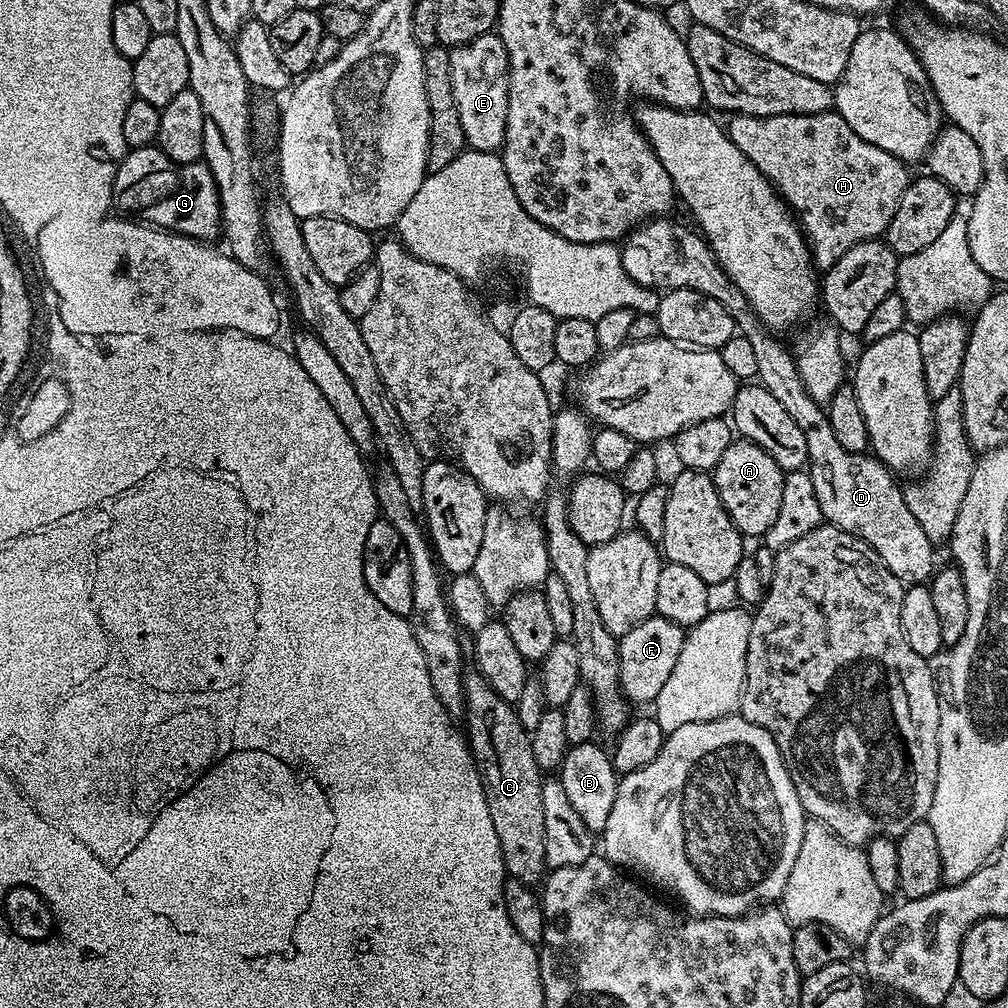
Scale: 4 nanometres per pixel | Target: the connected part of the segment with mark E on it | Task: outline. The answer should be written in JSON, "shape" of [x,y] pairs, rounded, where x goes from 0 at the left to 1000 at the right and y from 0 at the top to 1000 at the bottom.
{"shape":[[[491,31],[478,34],[446,51],[446,85],[450,85],[450,101],[458,120],[458,133],[469,151],[495,152],[502,137],[502,101],[504,100],[504,55],[498,38]]]}

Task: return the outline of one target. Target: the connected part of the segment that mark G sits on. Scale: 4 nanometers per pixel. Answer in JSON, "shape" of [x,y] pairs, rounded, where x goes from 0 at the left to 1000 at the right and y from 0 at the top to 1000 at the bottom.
{"shape":[[[152,145],[150,147],[133,147],[130,148],[120,159],[119,164],[115,167],[115,176],[111,182],[111,201],[117,207],[120,206],[120,211],[126,212],[128,215],[134,216],[136,219],[144,222],[149,222],[153,226],[164,226],[167,230],[176,230],[182,234],[188,234],[193,238],[200,238],[203,240],[210,240],[219,233],[220,223],[218,221],[218,197],[216,196],[216,188],[214,188],[214,182],[212,177],[208,173],[206,164],[201,161],[195,161],[193,163],[174,163],[174,161],[165,154],[165,152],[159,150],[158,146]]]}

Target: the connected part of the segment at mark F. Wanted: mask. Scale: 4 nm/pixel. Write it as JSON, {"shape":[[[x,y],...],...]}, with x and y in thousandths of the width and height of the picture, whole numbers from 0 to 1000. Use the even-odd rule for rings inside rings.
{"shape":[[[648,609],[641,613],[641,617],[633,617],[629,625],[614,632],[615,686],[618,687],[620,694],[628,699],[646,699],[650,695],[653,685],[657,685],[657,680],[665,674],[665,669],[669,666],[673,649],[677,649],[680,630],[680,624]]]}

